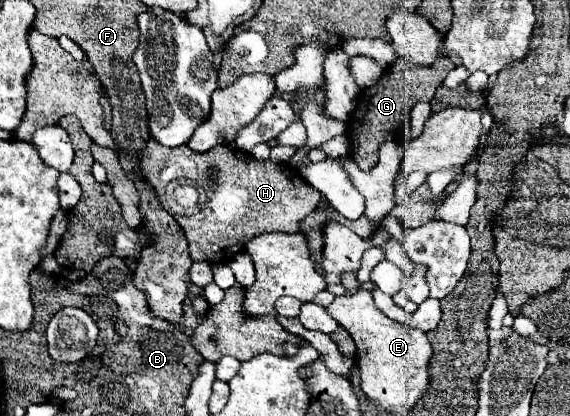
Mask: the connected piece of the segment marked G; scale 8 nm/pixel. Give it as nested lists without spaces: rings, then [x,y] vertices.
[[[444,56],[430,66],[396,60],[384,72],[376,86],[360,92],[358,106],[346,124],[346,136],[350,140],[350,158],[358,164],[360,170],[372,170],[378,164],[380,144],[384,144],[386,140],[398,140],[400,136],[406,136],[412,108],[418,102],[430,102],[434,98],[436,88],[444,82],[450,70],[454,70],[454,64],[450,62],[450,58]]]

